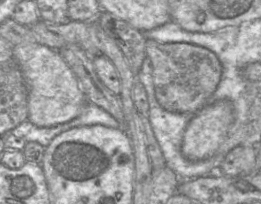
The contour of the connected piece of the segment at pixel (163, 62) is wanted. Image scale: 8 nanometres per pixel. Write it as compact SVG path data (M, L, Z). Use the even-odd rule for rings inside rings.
M147 39L145 52L151 62L155 97L162 108L195 114L207 104L222 74L221 63L212 51L189 43L160 43Z

